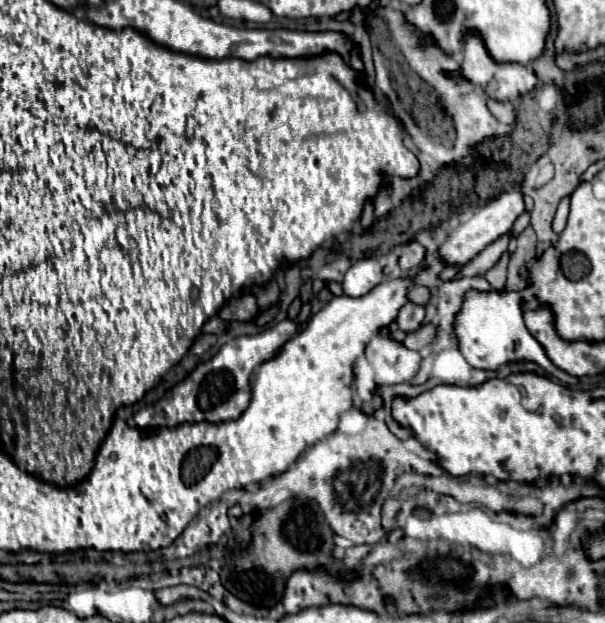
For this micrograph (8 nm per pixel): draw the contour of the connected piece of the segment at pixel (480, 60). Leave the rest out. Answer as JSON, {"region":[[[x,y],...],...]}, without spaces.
{"region":[[[466,33],[464,39],[462,39],[462,45],[464,45],[462,77],[466,81],[470,81],[472,85],[480,87],[490,99],[502,103],[502,101],[512,99],[516,95],[526,95],[528,91],[534,89],[536,73],[532,71],[532,67],[524,67],[520,63],[498,63],[498,61],[492,63],[492,57],[488,55],[488,51],[486,51],[486,47],[482,43],[482,37],[478,33]]]}

